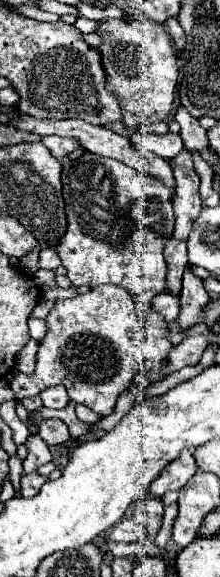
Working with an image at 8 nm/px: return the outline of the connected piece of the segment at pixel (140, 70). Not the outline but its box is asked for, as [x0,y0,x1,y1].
[96,20,178,128]

